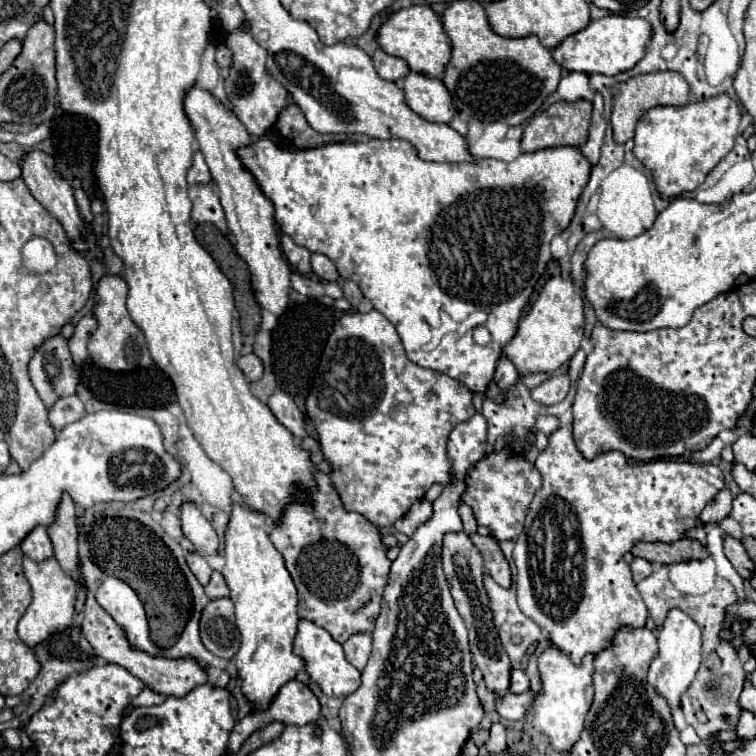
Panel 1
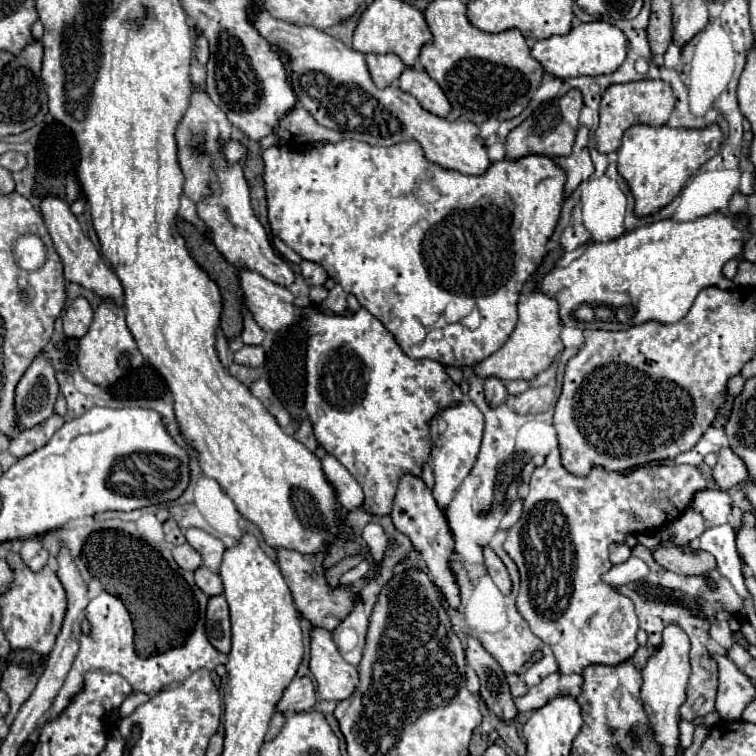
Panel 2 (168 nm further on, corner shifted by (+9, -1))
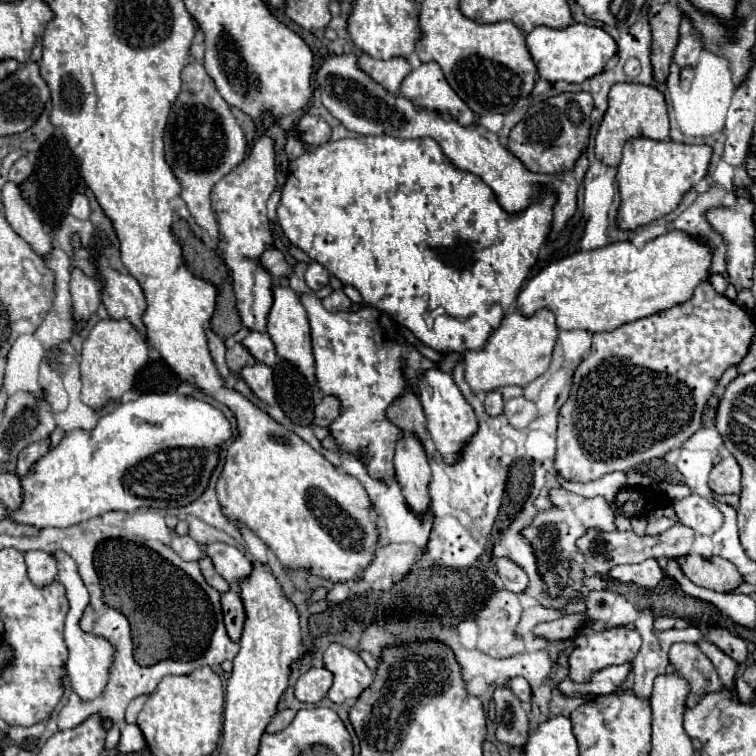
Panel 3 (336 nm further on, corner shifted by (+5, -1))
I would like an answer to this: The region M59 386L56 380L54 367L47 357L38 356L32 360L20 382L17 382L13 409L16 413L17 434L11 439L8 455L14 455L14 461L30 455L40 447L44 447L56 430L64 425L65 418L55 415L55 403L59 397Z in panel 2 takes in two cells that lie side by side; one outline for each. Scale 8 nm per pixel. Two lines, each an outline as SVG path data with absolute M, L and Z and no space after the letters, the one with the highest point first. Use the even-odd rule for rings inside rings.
M38 354L16 385L13 409L17 432L35 428L54 415L59 394L54 367Z
M51 415L46 421L36 425L35 428L25 429L19 432L11 439L8 455L14 455L14 461L30 455L33 451L37 451L40 447L44 447L56 430L64 425L65 418L61 415Z

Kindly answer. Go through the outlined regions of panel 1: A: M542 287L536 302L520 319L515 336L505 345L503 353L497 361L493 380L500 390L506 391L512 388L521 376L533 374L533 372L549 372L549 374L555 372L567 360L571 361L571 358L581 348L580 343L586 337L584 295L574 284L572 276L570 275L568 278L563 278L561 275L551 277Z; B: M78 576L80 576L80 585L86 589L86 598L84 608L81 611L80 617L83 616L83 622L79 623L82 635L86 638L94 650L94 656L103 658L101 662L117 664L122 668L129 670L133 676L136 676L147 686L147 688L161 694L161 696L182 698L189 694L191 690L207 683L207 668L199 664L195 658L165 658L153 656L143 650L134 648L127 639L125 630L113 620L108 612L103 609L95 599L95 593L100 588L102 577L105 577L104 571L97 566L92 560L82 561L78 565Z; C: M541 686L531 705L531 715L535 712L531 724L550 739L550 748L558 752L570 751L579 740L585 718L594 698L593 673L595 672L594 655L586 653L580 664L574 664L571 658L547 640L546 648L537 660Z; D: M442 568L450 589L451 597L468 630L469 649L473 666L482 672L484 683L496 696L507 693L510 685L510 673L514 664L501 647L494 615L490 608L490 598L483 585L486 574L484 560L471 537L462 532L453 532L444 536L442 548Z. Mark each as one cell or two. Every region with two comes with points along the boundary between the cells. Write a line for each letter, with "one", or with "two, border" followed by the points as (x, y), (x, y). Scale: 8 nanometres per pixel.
A: two, border (502, 355), (516, 367), (521, 375)
B: one
C: one
D: one

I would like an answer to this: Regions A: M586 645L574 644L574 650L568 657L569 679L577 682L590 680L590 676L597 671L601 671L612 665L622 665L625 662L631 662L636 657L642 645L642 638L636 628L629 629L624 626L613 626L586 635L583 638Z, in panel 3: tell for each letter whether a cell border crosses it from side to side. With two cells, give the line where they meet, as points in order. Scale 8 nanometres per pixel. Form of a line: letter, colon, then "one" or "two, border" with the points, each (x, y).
A: one

